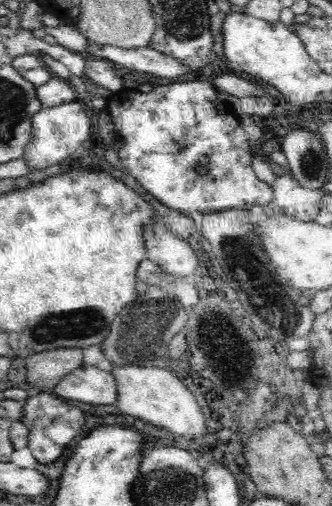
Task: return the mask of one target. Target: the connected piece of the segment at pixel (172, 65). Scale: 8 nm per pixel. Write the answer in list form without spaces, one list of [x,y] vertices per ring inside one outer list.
[[[89,39],[88,43],[92,59],[110,60],[122,65],[122,67],[126,67],[126,69],[152,73],[162,83],[178,81],[178,77],[180,79],[184,77],[182,73],[196,73],[196,71],[187,71],[187,67],[183,67],[179,61],[169,55],[161,54],[154,48],[136,47],[134,49],[124,49],[107,43],[89,41]]]

